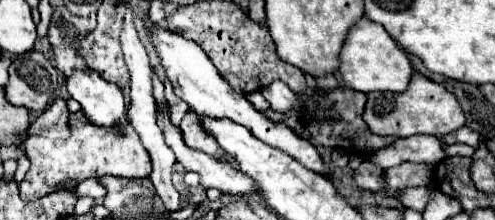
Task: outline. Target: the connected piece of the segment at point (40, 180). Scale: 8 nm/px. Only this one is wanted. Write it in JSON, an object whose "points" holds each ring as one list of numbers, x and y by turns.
{"points":[[78,111,70,115,70,129,72,129,72,137,66,141,30,137,24,143,26,155,32,163,30,171,20,183,20,197,24,201,36,201,60,187,74,189,76,183,88,177,104,177,104,175,148,177,150,175,152,171,150,155,140,143,130,123,128,123,128,131,124,131,124,137,118,137,118,135,112,135,112,131,100,131,100,127,92,127,92,123,84,119,84,111]]}

